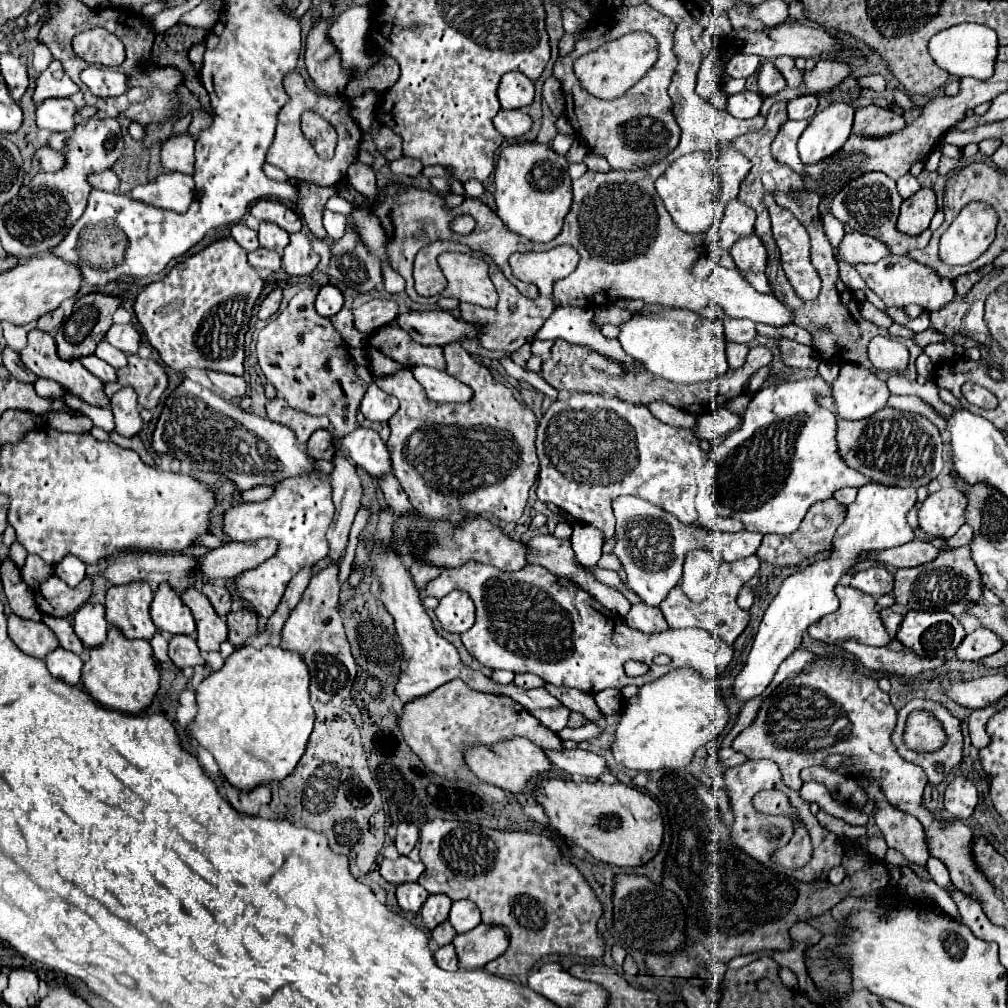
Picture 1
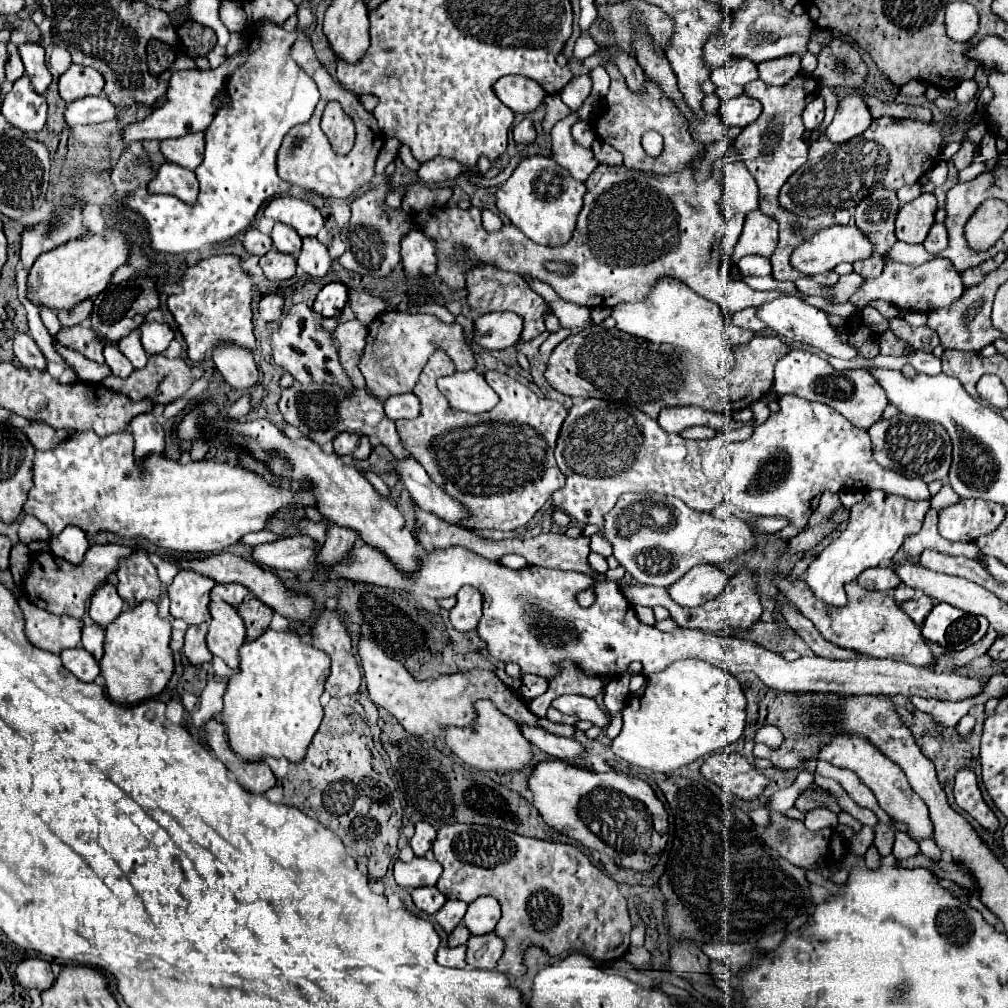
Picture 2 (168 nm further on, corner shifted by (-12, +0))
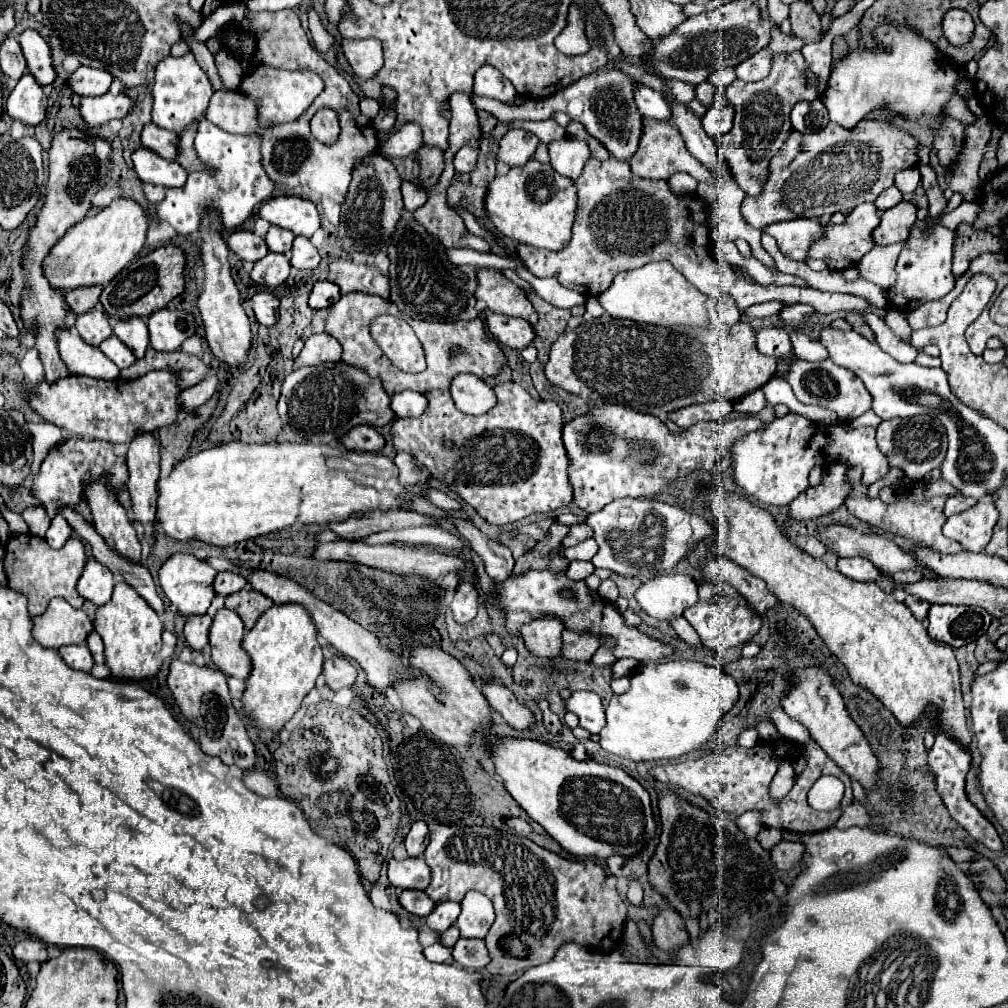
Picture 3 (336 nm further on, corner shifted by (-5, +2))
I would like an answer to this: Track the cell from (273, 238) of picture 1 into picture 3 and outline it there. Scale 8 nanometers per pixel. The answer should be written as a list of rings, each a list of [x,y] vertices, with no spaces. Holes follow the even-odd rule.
[[[271,226],[267,236],[265,236],[265,242],[267,242],[271,252],[281,252],[281,254],[287,254],[287,256],[291,252],[293,240],[295,240],[295,234],[281,228],[281,226]]]

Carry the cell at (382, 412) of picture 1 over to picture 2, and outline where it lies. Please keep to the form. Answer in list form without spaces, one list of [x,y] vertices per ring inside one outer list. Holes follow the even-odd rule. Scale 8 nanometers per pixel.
[[[400,394],[400,396],[390,396],[384,402],[386,416],[390,420],[400,420],[400,418],[418,418],[420,416],[420,402],[414,394]]]

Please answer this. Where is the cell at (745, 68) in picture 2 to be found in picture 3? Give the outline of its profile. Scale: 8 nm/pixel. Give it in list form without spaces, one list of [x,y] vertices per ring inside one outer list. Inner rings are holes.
[[[729,66],[729,68],[719,68],[719,70],[713,72],[713,84],[715,84],[717,88],[727,88],[735,78],[737,78],[737,74],[735,74],[735,68],[733,68],[733,66]]]

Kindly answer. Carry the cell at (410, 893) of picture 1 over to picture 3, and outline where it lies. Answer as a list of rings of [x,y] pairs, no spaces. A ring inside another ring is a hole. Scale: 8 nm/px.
[[[403,890],[399,896],[401,906],[415,916],[429,916],[435,902],[423,890]]]

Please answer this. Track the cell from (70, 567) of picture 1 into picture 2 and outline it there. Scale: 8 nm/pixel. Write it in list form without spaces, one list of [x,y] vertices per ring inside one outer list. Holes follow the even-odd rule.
[[[66,526],[56,538],[50,538],[48,544],[54,556],[60,556],[72,564],[80,564],[86,550],[90,548],[86,534],[78,526]]]

